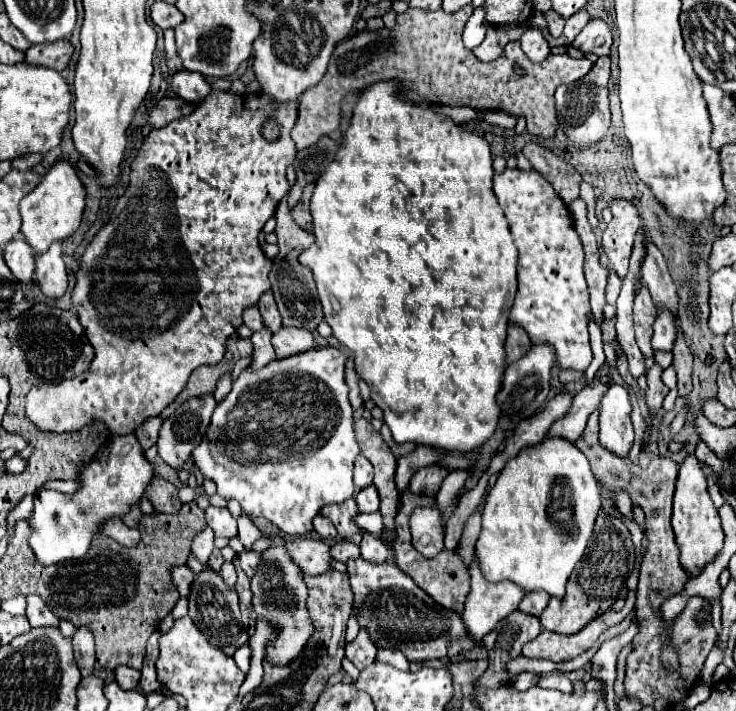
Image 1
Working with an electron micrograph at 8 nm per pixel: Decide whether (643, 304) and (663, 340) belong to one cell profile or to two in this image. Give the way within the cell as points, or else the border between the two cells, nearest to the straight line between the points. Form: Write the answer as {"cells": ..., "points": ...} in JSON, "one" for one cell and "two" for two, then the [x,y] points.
{"cells":"two","points":[[654,352],[650,342],[654,333],[653,327],[655,321],[657,320],[659,310]]}

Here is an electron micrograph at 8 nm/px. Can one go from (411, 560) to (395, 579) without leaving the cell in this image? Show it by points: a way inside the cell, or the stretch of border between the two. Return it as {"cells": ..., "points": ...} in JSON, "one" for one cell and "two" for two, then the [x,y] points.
{"cells":"two","points":[[393,561],[397,567],[408,573],[412,580],[429,597],[432,597],[445,609],[450,609],[461,616]]}

